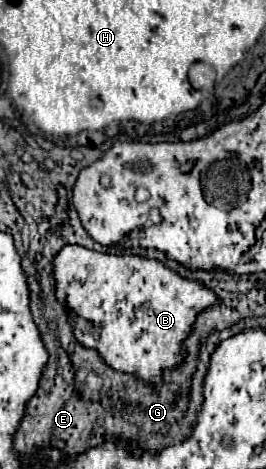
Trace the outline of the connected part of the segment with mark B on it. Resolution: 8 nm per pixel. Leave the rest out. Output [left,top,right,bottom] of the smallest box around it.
[51,245,221,385]

